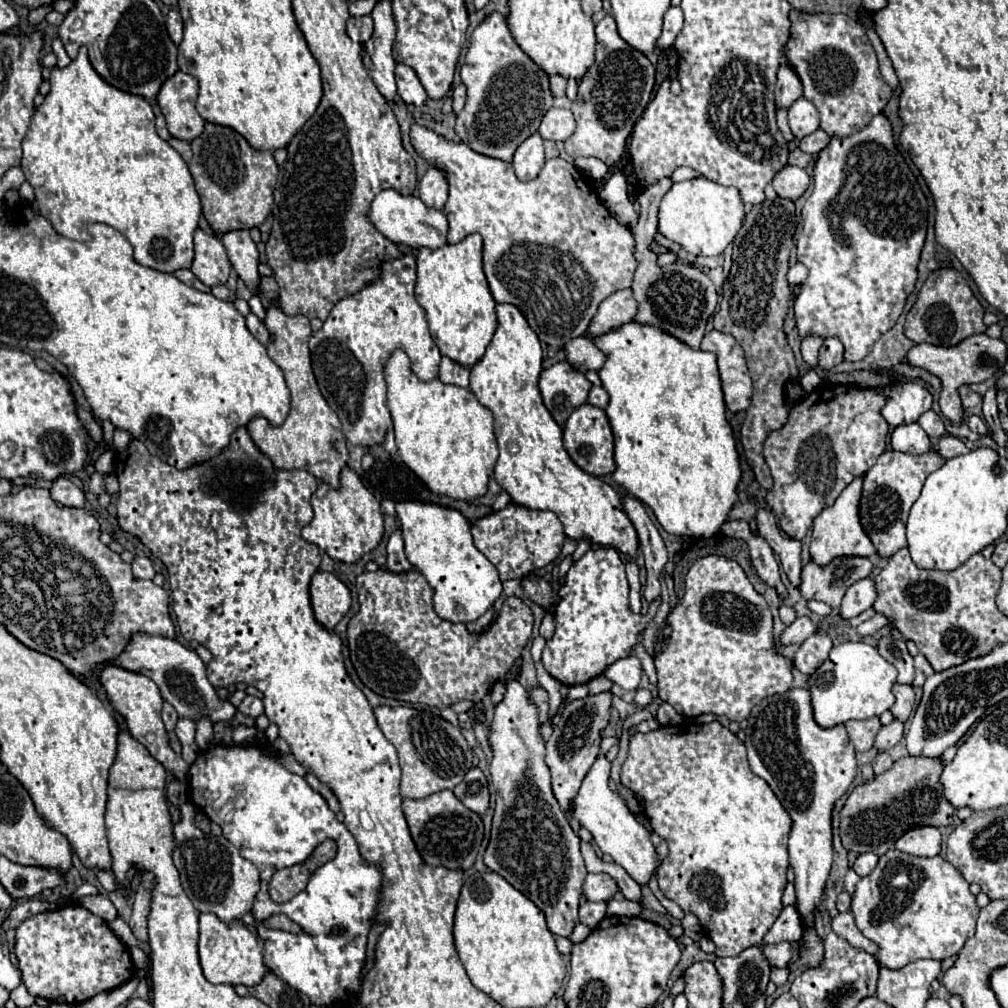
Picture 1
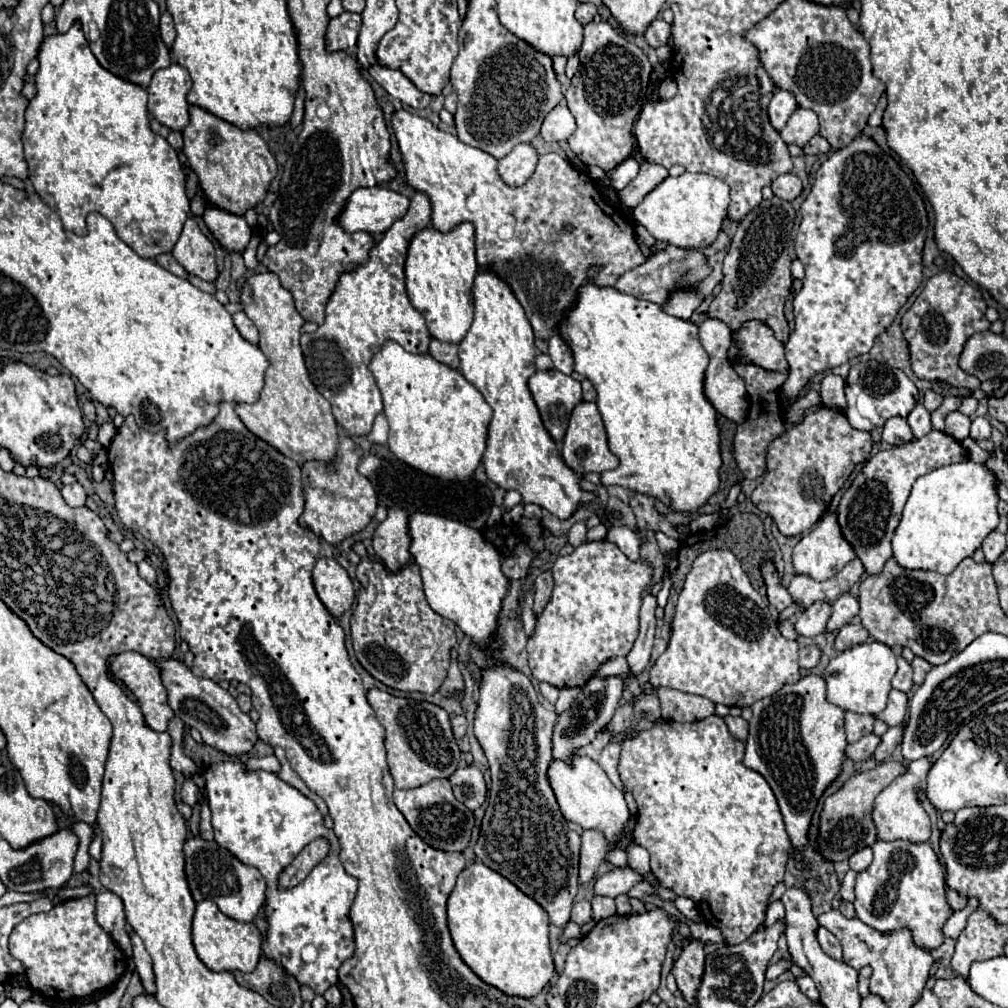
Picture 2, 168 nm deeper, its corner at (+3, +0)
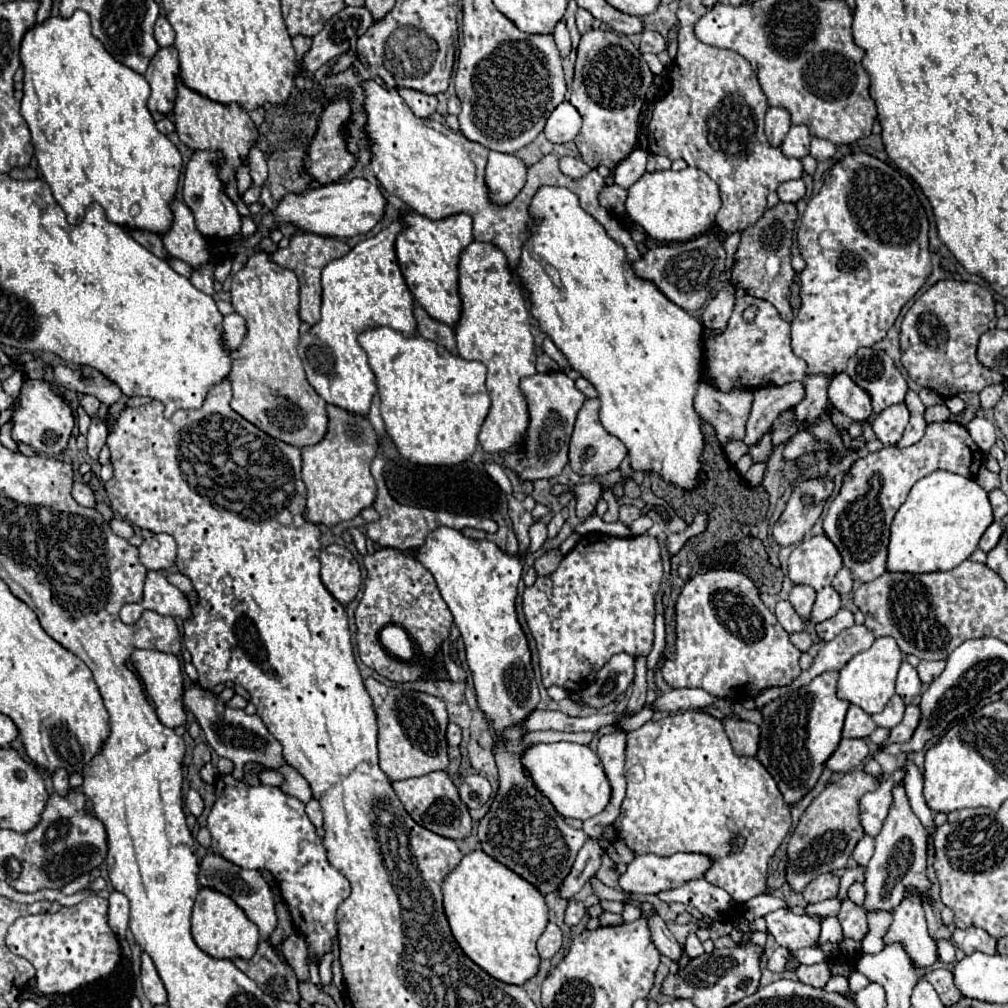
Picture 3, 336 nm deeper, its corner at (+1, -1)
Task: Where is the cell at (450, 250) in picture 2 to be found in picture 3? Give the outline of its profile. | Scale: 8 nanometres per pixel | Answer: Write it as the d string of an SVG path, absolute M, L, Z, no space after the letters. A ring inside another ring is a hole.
M408 211L404 215L406 229L396 239L396 257L406 279L406 285L414 301L440 323L456 329L462 315L462 299L458 293L458 263L460 255L474 241L472 237L472 217L470 215L452 215L440 221L432 221L424 215Z

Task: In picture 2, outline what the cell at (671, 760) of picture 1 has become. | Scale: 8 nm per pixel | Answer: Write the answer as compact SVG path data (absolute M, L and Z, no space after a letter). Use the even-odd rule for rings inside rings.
M708 716L704 720L698 722L662 722L662 724L654 724L650 730L642 730L638 732L634 738L628 738L622 742L622 754L620 754L620 764L618 764L618 772L620 778L626 786L626 790L632 792L636 804L638 804L638 820L634 826L634 842L644 846L650 852L650 868L656 874L660 886L674 890L678 896L686 896L692 898L698 906L704 908L704 920L708 924L718 926L728 944L740 944L744 942L748 936L752 936L760 924L764 924L766 918L766 902L772 894L772 888L782 882L784 876L784 868L786 868L786 860L788 860L788 848L790 848L790 838L788 832L784 828L784 820L776 802L776 796L772 792L772 788L768 786L768 782L764 780L762 774L756 774L754 770L748 770L742 764L744 758L744 742L736 740L730 736L724 720L720 716Z

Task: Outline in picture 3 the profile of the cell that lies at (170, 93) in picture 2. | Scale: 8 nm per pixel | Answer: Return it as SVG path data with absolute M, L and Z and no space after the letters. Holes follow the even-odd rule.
M174 47L160 49L158 55L154 55L154 59L150 61L150 67L144 77L152 87L148 109L152 113L168 115L174 109L176 87L178 87L178 77L180 77L178 51Z

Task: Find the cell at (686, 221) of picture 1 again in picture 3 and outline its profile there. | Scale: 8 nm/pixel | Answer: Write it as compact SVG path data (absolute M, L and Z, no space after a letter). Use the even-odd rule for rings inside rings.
M686 167L682 171L644 173L630 189L626 211L652 239L668 243L684 243L712 231L716 213L722 205L720 187L702 169Z

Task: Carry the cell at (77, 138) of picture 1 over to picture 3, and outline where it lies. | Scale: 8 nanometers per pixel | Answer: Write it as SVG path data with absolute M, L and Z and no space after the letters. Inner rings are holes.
M74 11L70 19L50 17L22 39L20 59L24 67L22 117L32 135L32 147L42 179L50 185L54 199L64 209L70 225L80 225L90 203L100 203L106 219L124 229L140 229L166 235L172 227L172 201L178 191L182 157L174 143L156 129L146 107L150 85L142 75L114 61L102 43L90 33L90 17Z

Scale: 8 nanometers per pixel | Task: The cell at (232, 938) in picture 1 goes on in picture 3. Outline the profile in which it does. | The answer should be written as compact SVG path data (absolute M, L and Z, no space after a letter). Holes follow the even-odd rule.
M200 889L192 911L192 937L196 945L214 959L252 959L258 949L258 927L244 915L244 911L226 895L210 889Z

